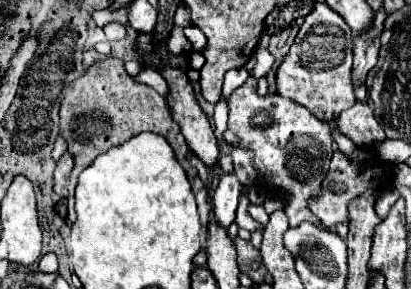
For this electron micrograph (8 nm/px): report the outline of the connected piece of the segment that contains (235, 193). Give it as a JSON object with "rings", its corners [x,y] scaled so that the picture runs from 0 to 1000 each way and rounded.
{"rings":[[[547,599],[533,619],[528,654],[518,661],[518,716],[528,765],[543,785],[557,785],[572,765],[572,730],[577,730],[577,696],[586,668],[586,633],[572,599]]]}

